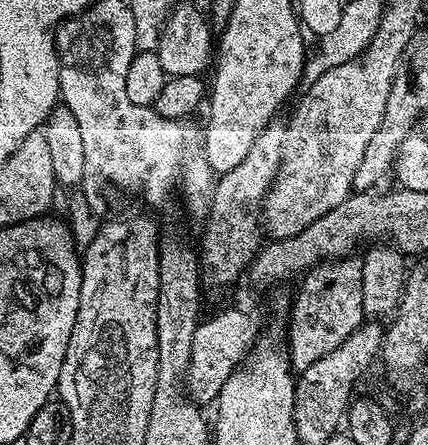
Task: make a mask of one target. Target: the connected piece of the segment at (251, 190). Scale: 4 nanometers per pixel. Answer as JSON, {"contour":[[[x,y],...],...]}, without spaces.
{"contour":[[[272,121],[253,141],[249,153],[234,169],[222,172],[211,189],[211,204],[207,218],[202,224],[203,240],[197,243],[201,279],[211,287],[227,287],[239,278],[244,278],[251,262],[261,250],[259,238],[265,232],[261,226],[263,198],[273,185],[277,169],[281,165],[281,153],[285,145],[286,126]]]}

